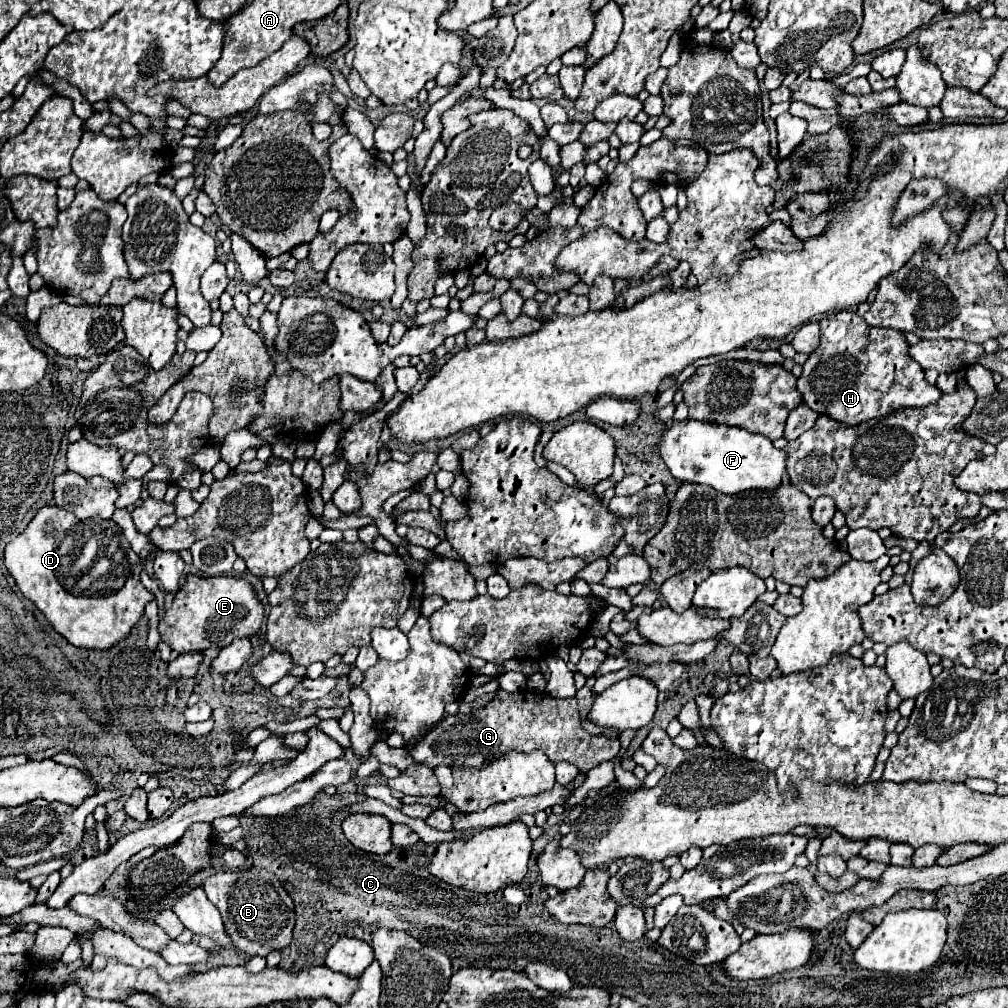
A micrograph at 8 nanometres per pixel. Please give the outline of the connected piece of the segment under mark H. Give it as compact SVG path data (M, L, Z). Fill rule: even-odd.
M842 310L830 316L824 316L820 320L820 346L808 356L808 362L804 364L804 372L798 378L798 390L804 398L804 402L818 414L828 414L830 418L856 426L862 422L868 422L872 418L882 418L894 410L900 408L920 408L934 404L942 392L928 384L924 378L924 370L918 362L914 362L908 356L908 342L898 330L886 330L886 328L872 328L864 322L862 316L858 316L852 310Z

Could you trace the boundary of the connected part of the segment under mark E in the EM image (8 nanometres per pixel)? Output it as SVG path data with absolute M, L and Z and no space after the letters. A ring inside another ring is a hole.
M188 574L184 584L172 598L170 608L162 616L158 632L160 640L178 654L204 652L208 648L224 648L234 638L258 634L262 618L264 608L246 580L238 580L232 576L200 578Z

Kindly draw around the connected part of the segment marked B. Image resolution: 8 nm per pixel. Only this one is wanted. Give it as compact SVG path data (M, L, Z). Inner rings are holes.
M248 868L238 872L216 872L202 882L202 890L210 902L220 910L226 924L226 934L232 944L240 950L237 954L231 949L218 946L207 936L193 935L192 942L210 952L210 960L194 964L194 972L210 970L220 966L243 966L252 956L268 956L272 950L284 950L292 942L294 928L294 902L280 884L280 880L260 868Z

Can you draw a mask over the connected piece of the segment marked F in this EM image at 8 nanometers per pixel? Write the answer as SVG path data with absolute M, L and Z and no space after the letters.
M674 420L670 428L662 432L656 452L676 480L706 484L722 494L738 494L752 488L778 488L786 482L786 454L774 448L766 436L752 434L738 426Z

